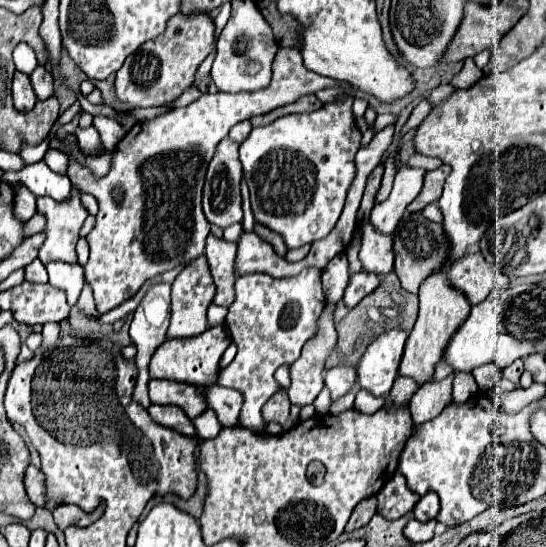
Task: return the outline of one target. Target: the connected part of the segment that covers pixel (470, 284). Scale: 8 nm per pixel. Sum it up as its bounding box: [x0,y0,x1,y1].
[447,253,497,305]

